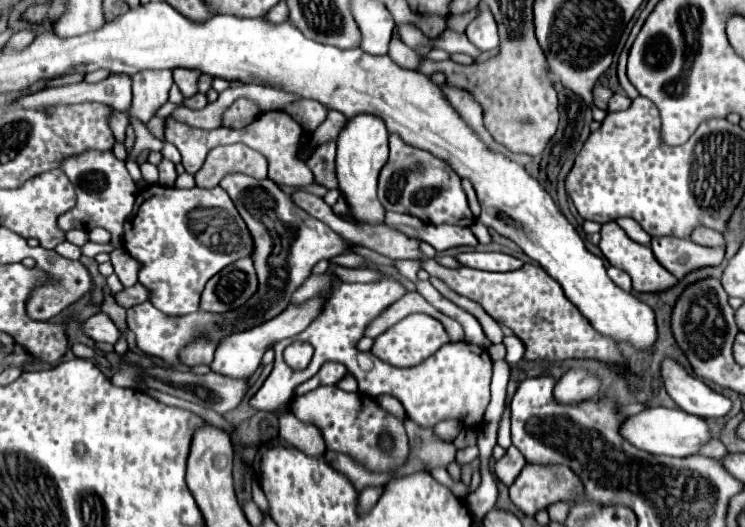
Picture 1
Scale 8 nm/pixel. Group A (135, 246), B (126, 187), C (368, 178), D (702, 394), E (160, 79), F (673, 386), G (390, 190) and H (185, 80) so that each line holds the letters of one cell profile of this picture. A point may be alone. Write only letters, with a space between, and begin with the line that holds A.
A
B
C
D F
E
G
H

